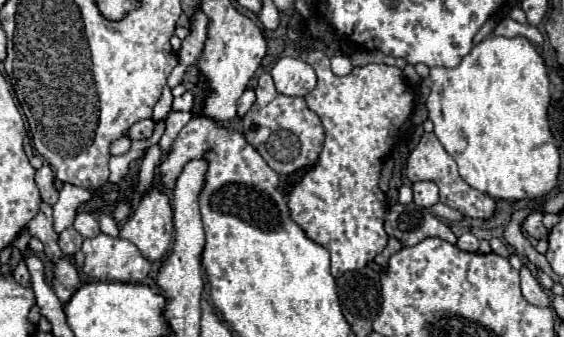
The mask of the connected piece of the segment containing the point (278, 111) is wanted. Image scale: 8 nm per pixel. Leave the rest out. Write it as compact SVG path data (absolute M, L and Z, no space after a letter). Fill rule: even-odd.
M264 72L258 78L256 100L242 120L242 130L248 144L252 144L266 160L266 164L280 176L292 174L294 170L314 164L320 156L322 140L324 140L322 122L314 112L310 112L310 108L306 106L306 100L280 94L274 88L272 76L268 72Z

